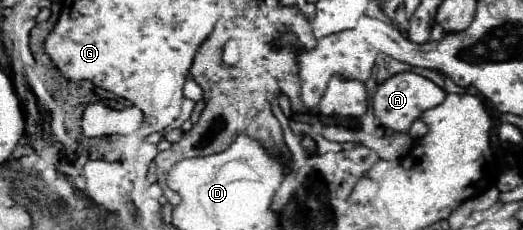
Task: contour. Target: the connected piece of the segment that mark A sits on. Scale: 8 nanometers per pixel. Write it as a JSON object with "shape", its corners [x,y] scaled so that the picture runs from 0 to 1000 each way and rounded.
{"shape":[[[765,309],[734,352],[723,361],[715,422],[711,422],[711,465],[723,509],[723,526],[732,552],[748,570],[780,570],[792,517],[799,517],[815,474],[834,465],[849,430],[849,396],[822,343],[792,317],[792,309]]]}

